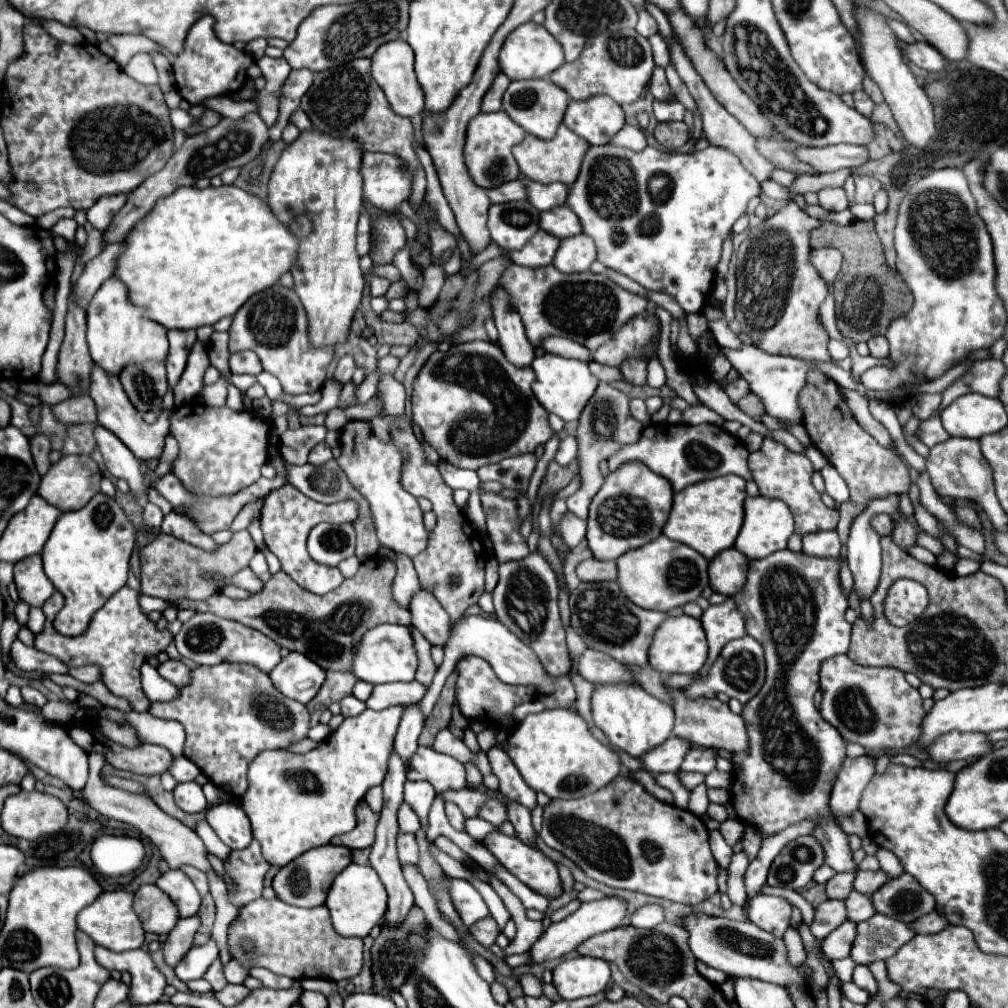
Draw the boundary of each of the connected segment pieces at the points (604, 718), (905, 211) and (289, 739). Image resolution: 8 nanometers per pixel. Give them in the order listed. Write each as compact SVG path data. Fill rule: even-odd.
M596 684L590 704L594 724L608 736L608 740L616 748L628 752L634 758L644 754L648 748L656 748L672 734L672 706L654 698L638 684Z
M960 168L934 170L908 190L898 208L894 244L898 252L896 268L906 286L912 290L914 306L906 316L894 320L886 332L890 342L890 356L898 364L894 368L876 366L860 376L860 380L872 390L894 390L902 384L910 386L912 374L916 374L914 384L918 384L920 372L924 374L924 380L932 380L944 374L968 352L990 348L1004 332L1004 306L992 288L992 240L984 228L984 222L980 216L976 216L976 204L970 194L968 180Z
M222 662L216 666L194 668L190 682L178 690L178 696L168 702L150 702L148 712L158 718L178 720L186 730L184 756L192 760L210 778L212 784L236 798L242 798L246 792L246 772L252 758L256 758L262 750L286 748L294 742L304 740L310 728L310 716L304 704L282 696L266 672L260 672L252 664L238 662Z

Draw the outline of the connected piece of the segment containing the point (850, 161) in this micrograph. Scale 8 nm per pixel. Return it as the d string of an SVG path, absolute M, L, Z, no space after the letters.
M824 146L824 148L794 148L800 162L816 168L818 174L822 172L834 172L842 168L856 168L860 164L868 162L868 150L864 146Z

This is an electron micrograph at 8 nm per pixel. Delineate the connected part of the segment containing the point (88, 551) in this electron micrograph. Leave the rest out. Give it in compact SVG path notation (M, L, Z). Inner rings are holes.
M98 492L84 508L60 514L42 550L44 572L66 598L66 606L54 620L54 628L60 634L78 636L84 632L92 614L100 610L114 592L126 586L134 542L136 526L124 514L120 504L102 492Z

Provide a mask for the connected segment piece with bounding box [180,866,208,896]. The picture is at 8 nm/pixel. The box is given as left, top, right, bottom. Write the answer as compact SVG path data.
M180 866L192 880L194 880L194 884L196 884L196 888L198 888L198 892L204 896L204 894L208 894L208 878L204 876L204 872L200 872L200 870L196 870L196 868L192 868L192 866Z

